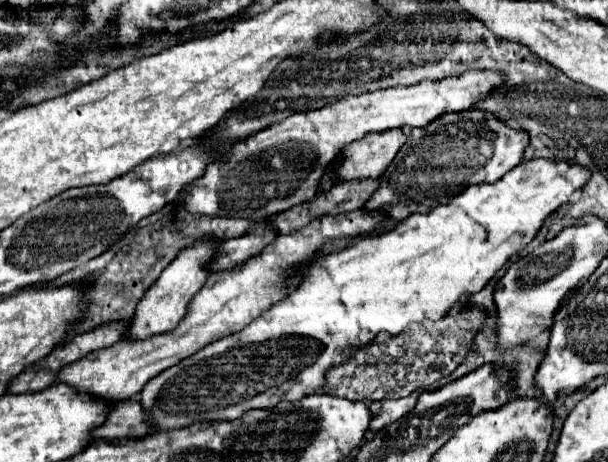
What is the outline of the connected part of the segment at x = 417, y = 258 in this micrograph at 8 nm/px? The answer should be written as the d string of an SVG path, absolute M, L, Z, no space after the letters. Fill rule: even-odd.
M530 160L526 166L516 166L512 168L508 174L504 174L498 182L494 184L476 184L470 186L466 192L458 194L456 198L452 198L448 204L436 206L436 210L432 210L430 214L412 214L408 216L404 222L398 222L396 228L392 228L390 232L372 236L372 238L364 238L360 242L354 242L350 248L342 250L342 252L332 252L324 258L318 258L310 268L302 270L298 276L292 276L288 280L288 292L286 296L276 302L274 306L268 308L268 312L264 312L262 316L258 316L254 322L250 322L244 330L224 336L216 342L210 342L208 346L204 346L200 352L180 360L176 366L166 368L164 372L160 372L158 376L154 376L148 384L144 384L142 392L140 392L140 404L148 416L148 420L152 422L152 430L154 432L166 432L166 430L178 430L178 428L188 428L196 422L224 422L224 420L236 420L240 418L244 412L254 410L254 408L272 408L278 406L280 402L294 402L300 400L312 392L322 390L322 386L326 386L326 372L332 370L332 366L340 366L344 362L348 362L352 350L358 350L360 346L366 346L368 342L372 342L372 338L376 338L376 334L380 330L388 330L392 336L404 332L410 324L420 324L424 320L440 320L456 302L460 302L464 296L470 296L474 292L480 292L486 282L512 258L512 254L520 252L540 230L542 222L562 204L570 198L570 194L574 190L578 190L586 180L588 180L590 172L584 170L582 166L568 166L566 162L550 162L550 160Z

